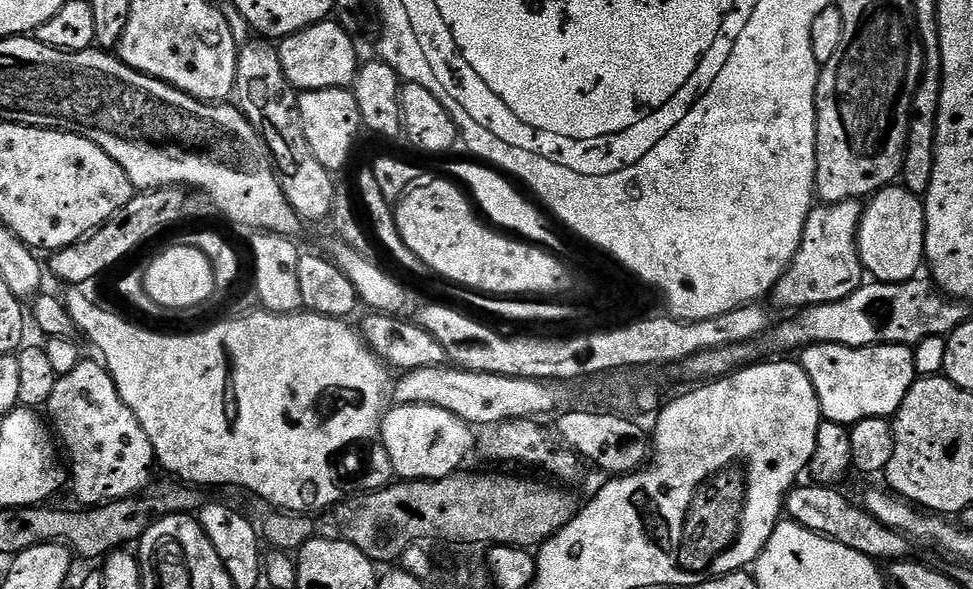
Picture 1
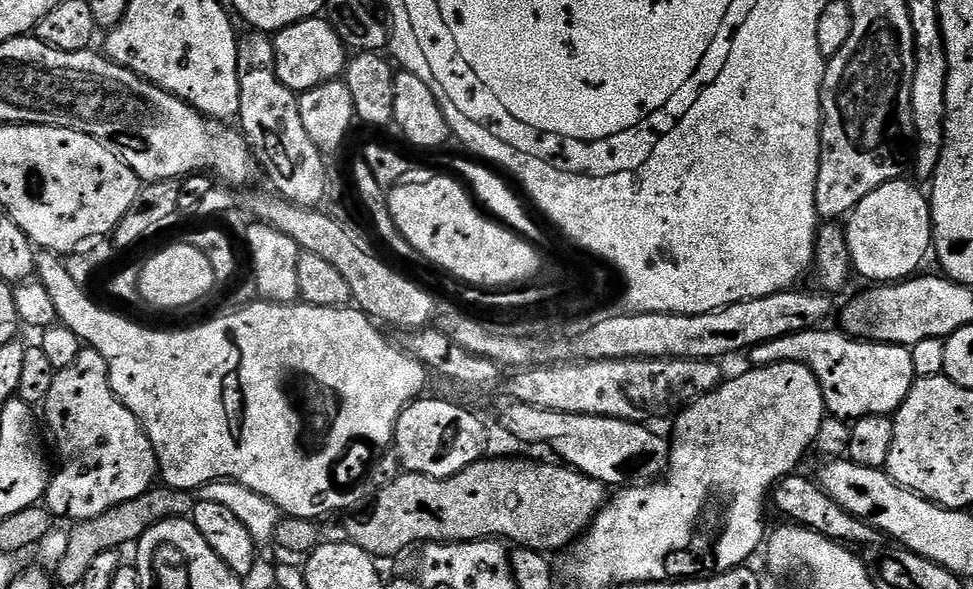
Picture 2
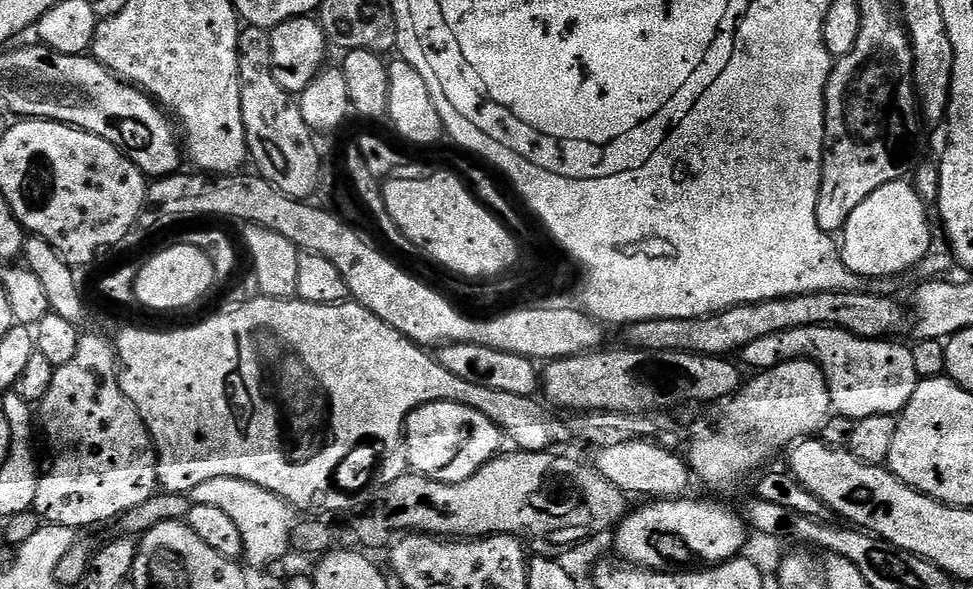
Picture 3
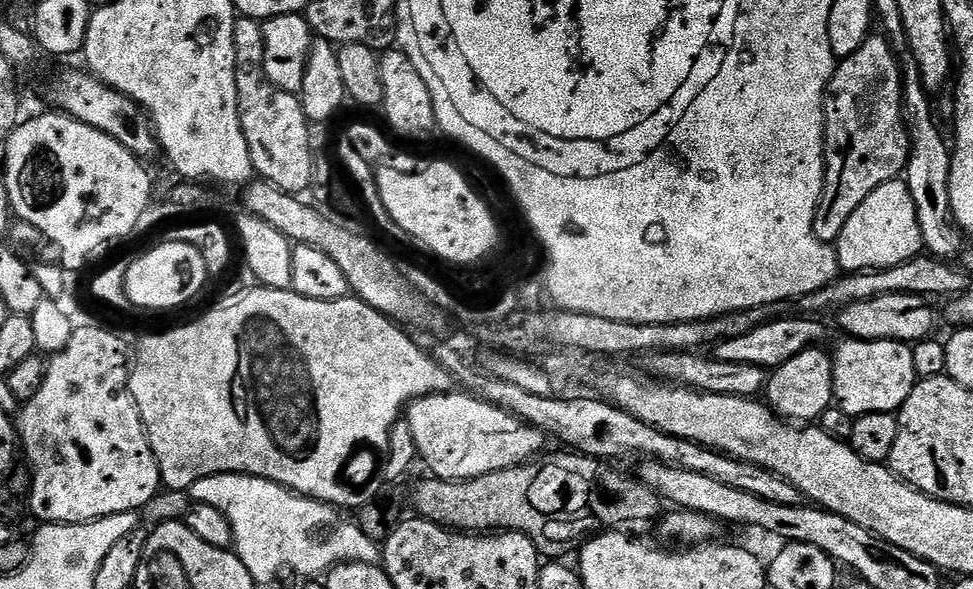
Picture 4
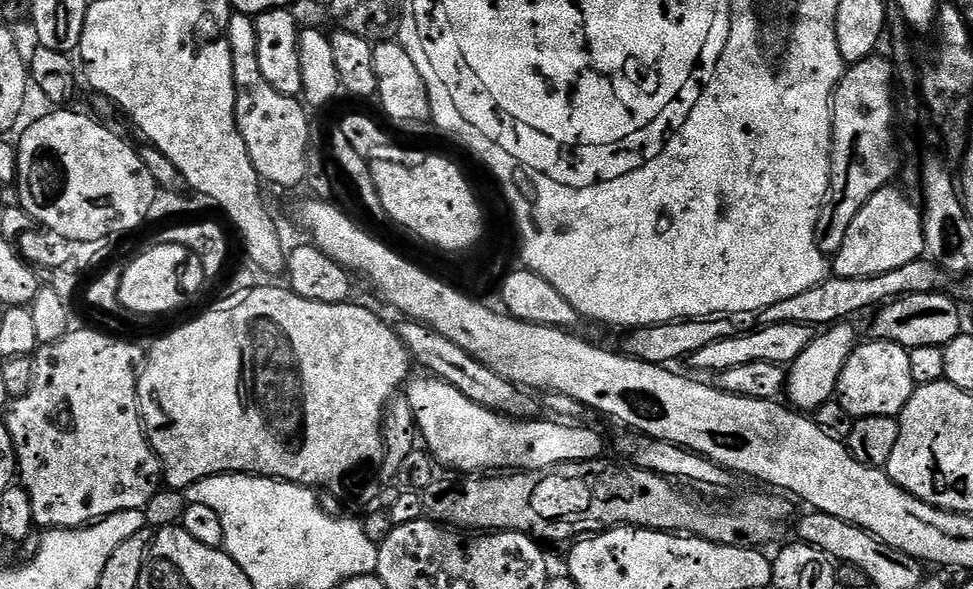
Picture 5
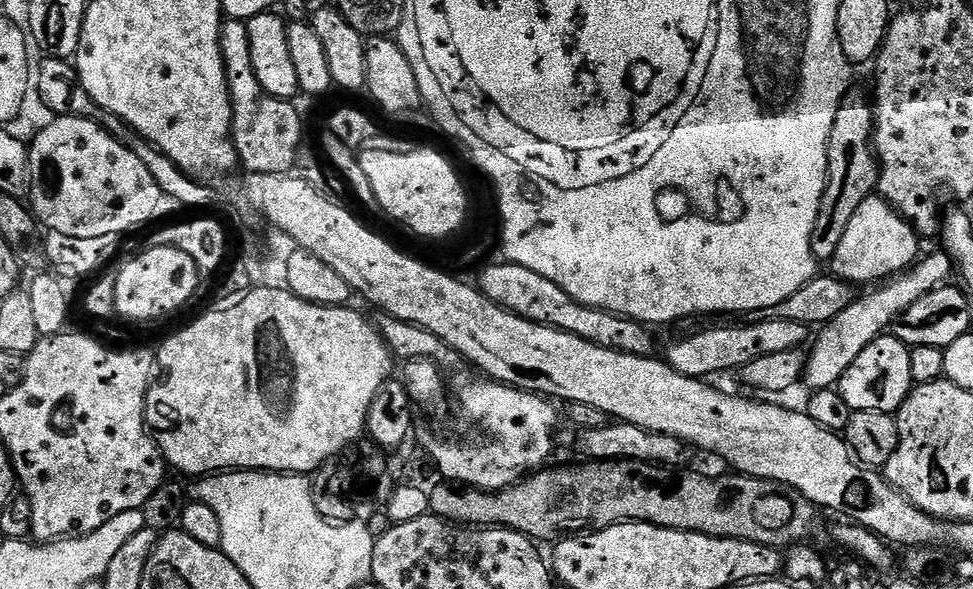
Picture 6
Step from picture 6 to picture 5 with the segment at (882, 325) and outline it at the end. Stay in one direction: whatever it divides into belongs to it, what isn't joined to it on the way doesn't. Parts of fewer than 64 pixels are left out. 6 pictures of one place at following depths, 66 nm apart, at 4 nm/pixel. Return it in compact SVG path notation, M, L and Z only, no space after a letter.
M841 322L825 327L821 331L824 333L821 336L813 335L808 345L798 354L798 358L794 358L794 362L787 369L786 385L786 396L791 407L805 414L812 414L837 395L842 384L846 362L858 343L854 325L855 323L852 322Z

